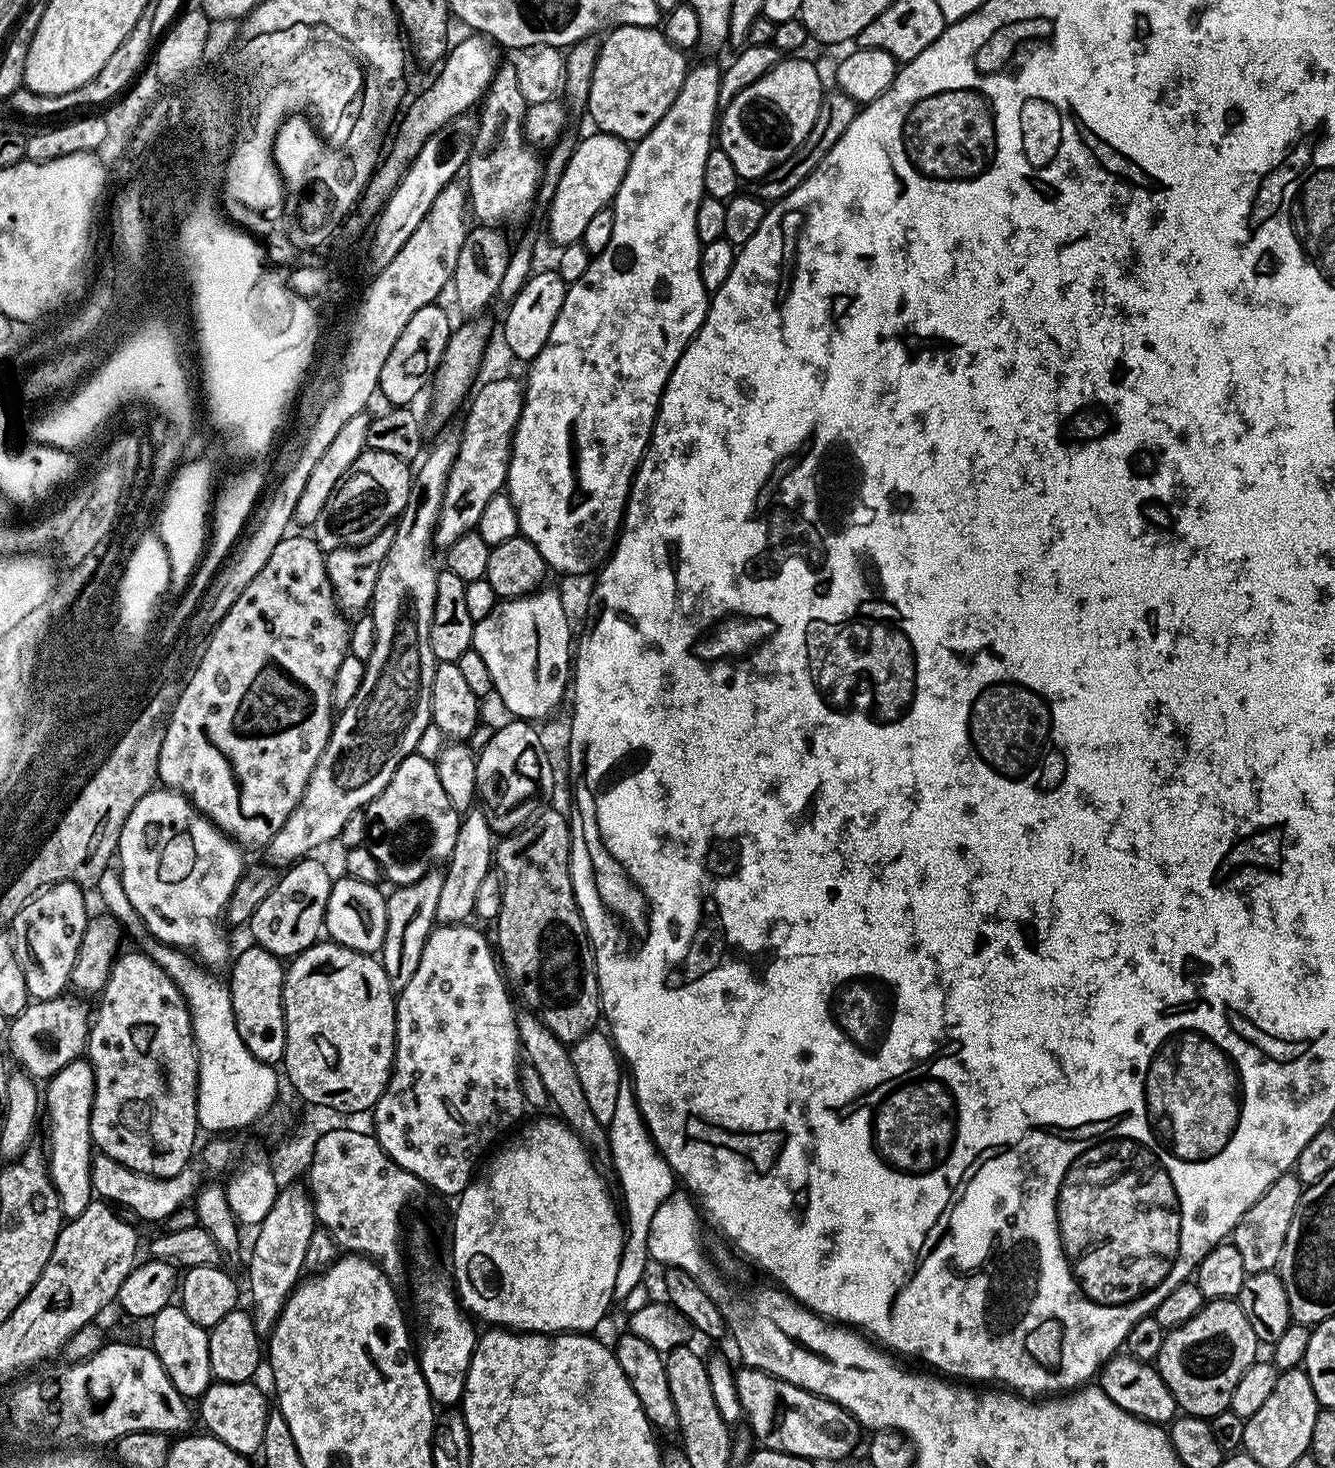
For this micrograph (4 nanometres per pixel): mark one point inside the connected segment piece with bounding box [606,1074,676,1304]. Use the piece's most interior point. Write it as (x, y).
(646, 1179)

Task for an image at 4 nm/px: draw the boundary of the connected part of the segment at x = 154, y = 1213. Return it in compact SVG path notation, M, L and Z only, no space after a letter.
M103 1154L93 1155L90 1182L93 1193L109 1205L121 1204L124 1208L136 1212L140 1220L167 1221L170 1214L185 1207L195 1197L201 1187L200 1172L195 1166L183 1168L173 1176L147 1176L141 1172L130 1170L130 1166L122 1166L114 1158Z

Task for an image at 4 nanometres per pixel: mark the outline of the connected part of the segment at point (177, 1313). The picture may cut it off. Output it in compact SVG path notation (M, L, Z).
M169 1302L156 1316L151 1317L152 1340L150 1347L158 1354L170 1382L182 1393L185 1398L199 1398L214 1382L210 1370L210 1342L209 1329L198 1326L184 1313L179 1303Z

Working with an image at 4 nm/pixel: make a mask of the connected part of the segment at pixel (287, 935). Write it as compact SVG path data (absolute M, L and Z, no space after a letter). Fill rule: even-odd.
M305 858L291 865L285 871L288 873L279 877L270 894L254 910L250 921L252 936L256 939L253 941L270 954L281 958L297 956L317 943L325 931L326 902L330 902L334 880L318 861L312 859L316 858Z

